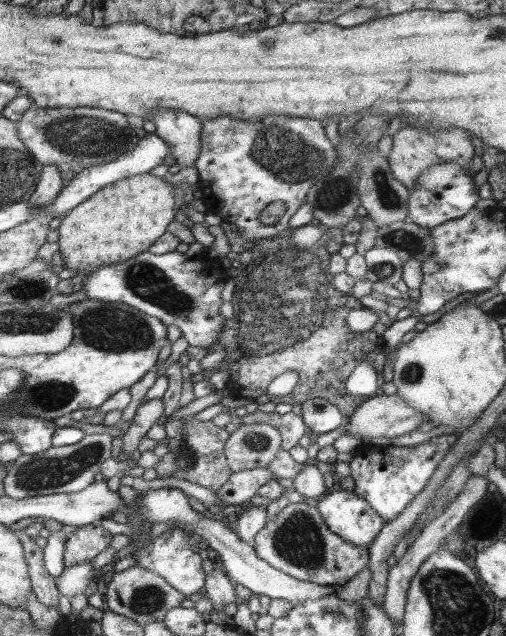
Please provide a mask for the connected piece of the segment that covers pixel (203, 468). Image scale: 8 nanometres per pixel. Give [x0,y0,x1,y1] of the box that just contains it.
[154,415,233,492]

